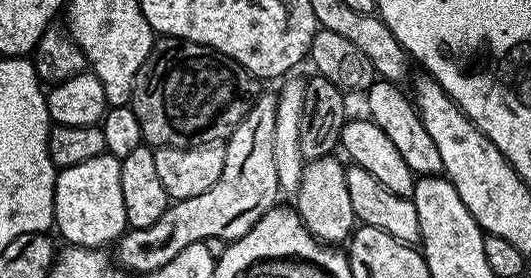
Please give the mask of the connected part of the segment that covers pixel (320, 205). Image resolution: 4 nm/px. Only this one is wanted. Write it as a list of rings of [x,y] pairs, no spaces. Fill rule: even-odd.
[[[335,156],[310,159],[303,167],[301,188],[294,197],[293,206],[299,211],[299,219],[305,224],[305,228],[309,228],[309,232],[320,242],[346,243],[357,226],[353,203],[349,201],[347,166],[339,163]]]

